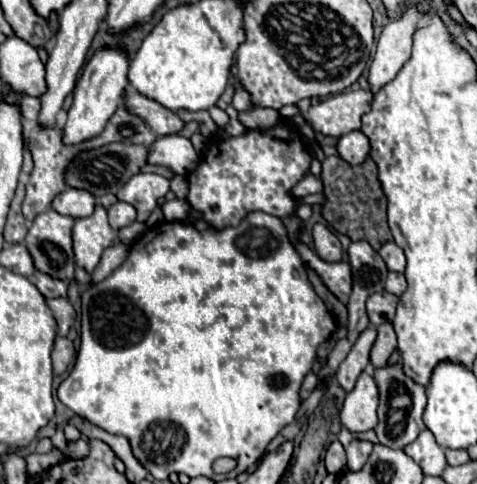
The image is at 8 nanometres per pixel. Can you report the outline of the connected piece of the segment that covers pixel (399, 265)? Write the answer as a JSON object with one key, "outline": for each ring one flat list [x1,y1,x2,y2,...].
{"outline":[[384,243,384,245,382,245,382,259,384,259,388,271,404,273,406,259,404,259,402,249,400,249,396,243]]}

